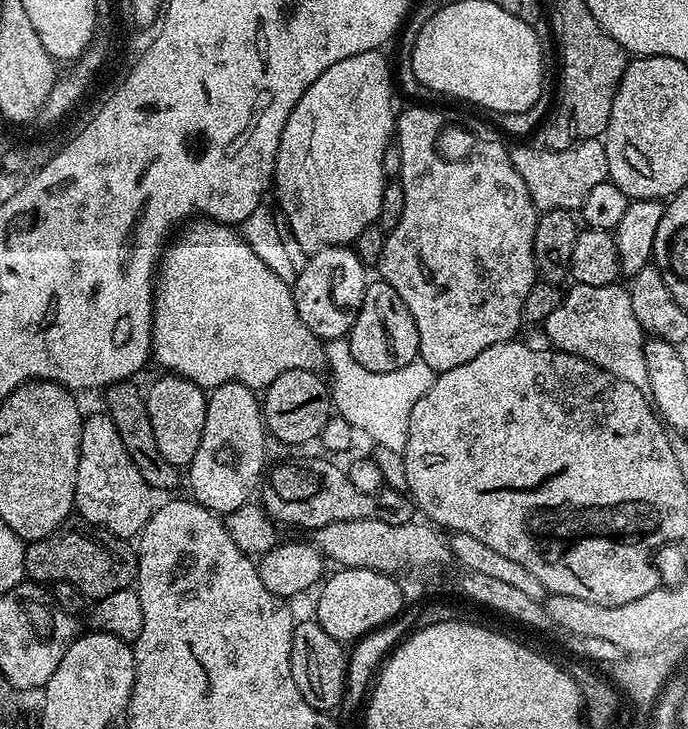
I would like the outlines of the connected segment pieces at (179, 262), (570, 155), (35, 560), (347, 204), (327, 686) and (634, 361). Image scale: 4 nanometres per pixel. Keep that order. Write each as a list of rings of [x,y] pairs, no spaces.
[[[196,218],[184,230],[165,247],[154,281],[154,360],[205,390],[230,382],[263,390],[286,370],[323,373],[324,344],[298,318],[289,281],[258,258],[233,225]]]
[[[603,139],[583,140],[566,150],[550,150],[543,146],[535,148],[532,144],[520,142],[517,148],[511,149],[514,170],[526,182],[530,198],[540,212],[550,210],[579,210],[586,202],[590,190],[598,182],[608,179],[608,163]]]
[[[83,522],[69,523],[67,526],[61,526],[54,529],[50,535],[41,540],[31,541],[24,550],[24,574],[32,582],[70,582],[89,601],[95,602],[106,598],[106,594],[112,594],[115,591],[129,587],[136,579],[136,557],[134,551],[127,539],[115,536],[113,532],[106,531],[105,528],[98,528],[95,524],[86,524]]]
[[[377,50],[366,54],[354,54],[354,58],[342,58],[342,62],[334,62],[318,77],[298,98],[298,106],[290,110],[290,118],[286,118],[286,126],[282,130],[282,138],[276,155],[276,171],[274,173],[274,192],[276,188],[276,200],[280,203],[282,216],[288,223],[288,229],[292,232],[300,247],[308,254],[318,251],[319,248],[330,246],[351,245],[372,224],[376,223],[378,214],[382,210],[382,194],[386,177],[382,170],[382,154],[386,154],[386,146],[394,140],[394,111],[392,112],[392,88],[394,92],[394,72],[388,69],[388,60],[383,51]]]
[[[315,619],[299,622],[292,630],[292,649],[290,650],[290,666],[294,674],[294,682],[310,702],[320,712],[330,713],[341,707],[344,699],[344,682],[348,679],[348,656],[345,645],[339,640],[330,638],[326,630],[317,624]]]
[[[573,283],[571,287],[572,289],[564,292],[564,300],[558,306],[558,310],[554,310],[554,314],[550,314],[550,318],[546,318],[543,322],[542,331],[548,335],[547,343],[553,349],[581,356],[583,360],[596,364],[602,370],[638,386],[638,390],[646,394],[650,393],[650,374],[646,370],[646,358],[644,357],[646,333],[634,314],[631,291],[627,287],[620,288],[619,283],[606,286],[586,286]]]

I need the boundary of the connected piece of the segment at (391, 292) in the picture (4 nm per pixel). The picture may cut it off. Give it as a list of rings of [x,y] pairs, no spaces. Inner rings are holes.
[[[379,278],[373,279],[365,290],[358,318],[346,339],[354,362],[375,372],[402,370],[402,366],[417,359],[420,354],[418,326],[414,326],[414,317],[411,316],[410,310],[406,310],[406,302],[398,298],[398,290],[394,290],[394,286]]]

